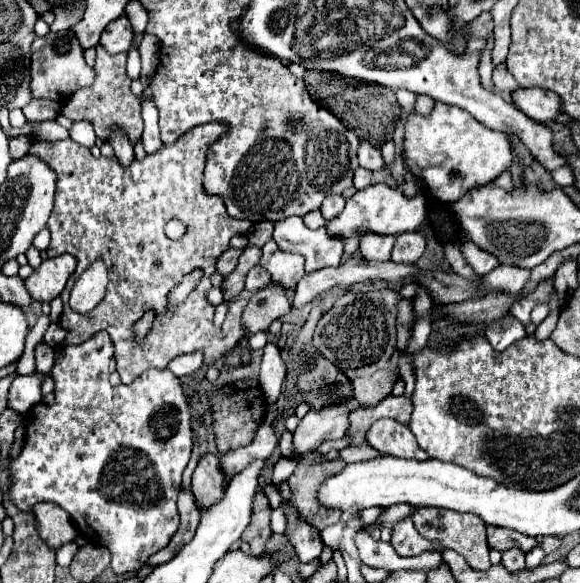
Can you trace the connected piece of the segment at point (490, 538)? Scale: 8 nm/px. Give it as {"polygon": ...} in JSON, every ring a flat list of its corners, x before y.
{"polygon":[[491,525,486,526,486,535,489,547,501,552,518,546,527,553,536,543,534,537,525,536,514,530]]}

